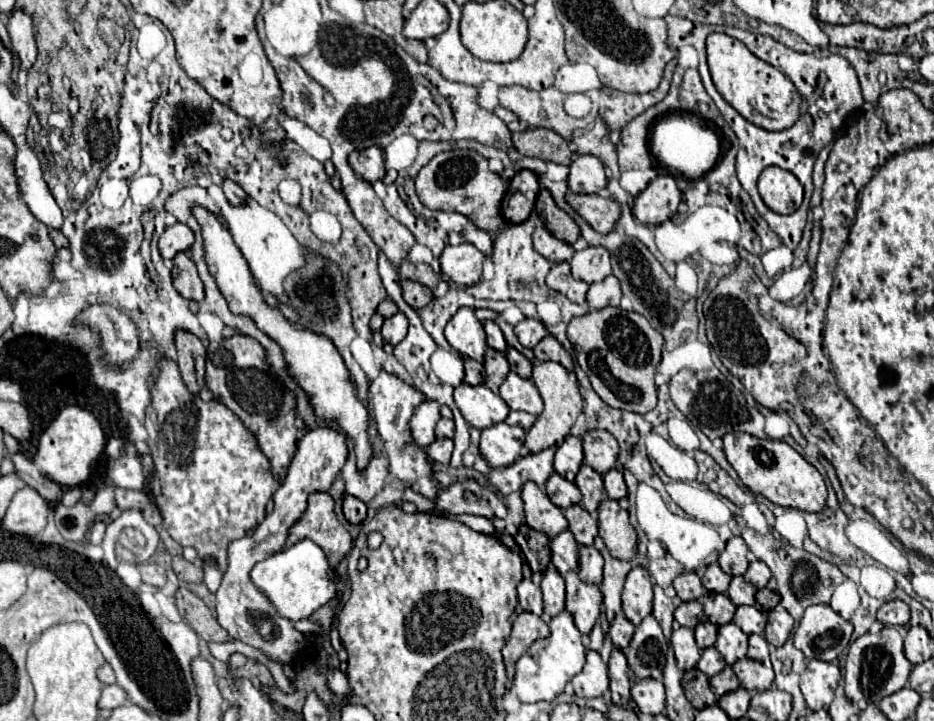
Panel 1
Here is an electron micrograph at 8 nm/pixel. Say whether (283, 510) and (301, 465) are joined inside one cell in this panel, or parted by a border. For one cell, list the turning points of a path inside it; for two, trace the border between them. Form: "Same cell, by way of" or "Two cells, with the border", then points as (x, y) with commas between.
Same cell, by way of (280, 502)

